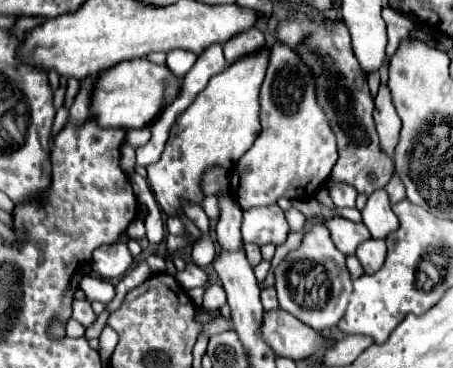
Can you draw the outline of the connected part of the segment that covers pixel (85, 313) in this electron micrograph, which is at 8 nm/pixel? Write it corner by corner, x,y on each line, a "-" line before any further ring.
73,299
73,319
77,319
79,323
83,323
85,327
89,327
93,321
95,321
95,313
89,305
89,301
77,301

